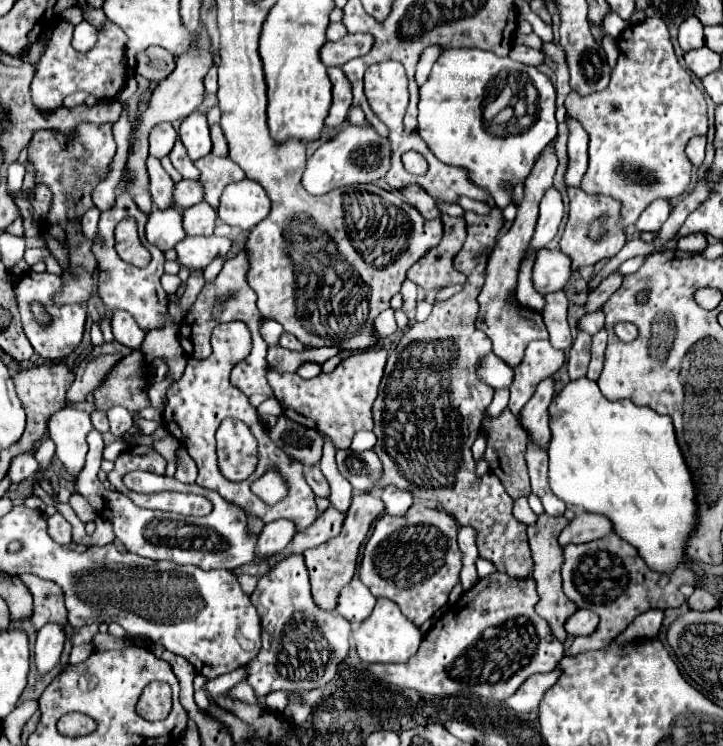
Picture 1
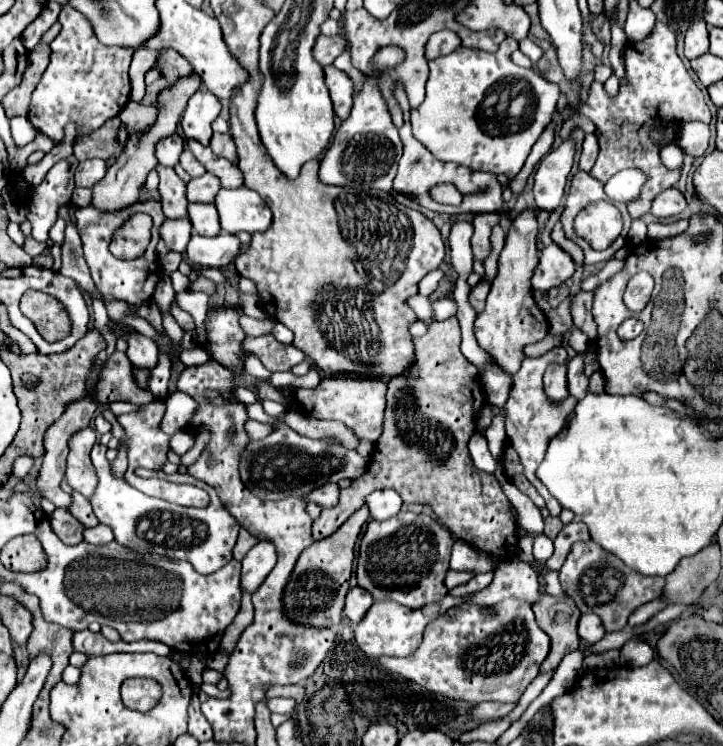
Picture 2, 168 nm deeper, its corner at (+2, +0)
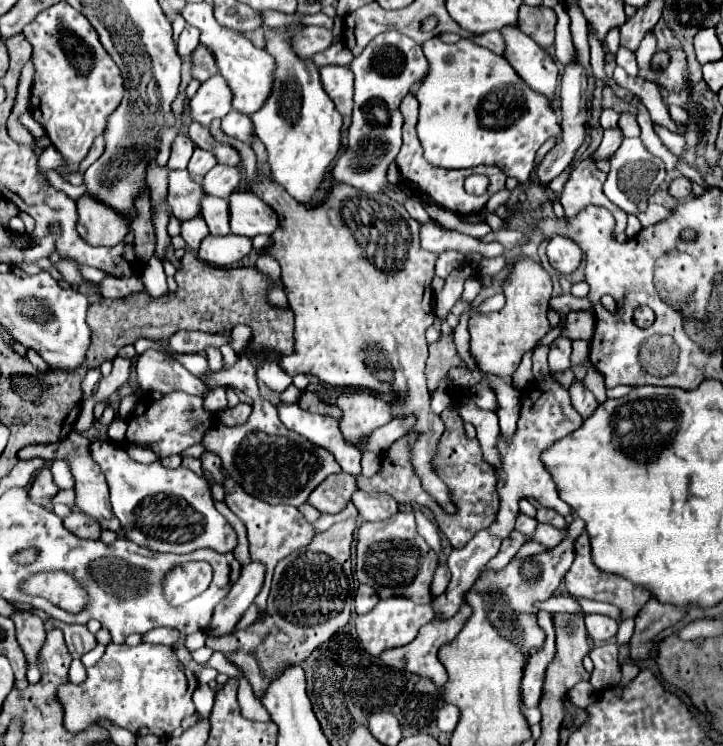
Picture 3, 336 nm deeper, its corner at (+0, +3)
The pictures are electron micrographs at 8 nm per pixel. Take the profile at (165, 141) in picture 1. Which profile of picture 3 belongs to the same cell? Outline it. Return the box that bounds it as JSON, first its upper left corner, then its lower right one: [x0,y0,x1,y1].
[167,132,195,170]

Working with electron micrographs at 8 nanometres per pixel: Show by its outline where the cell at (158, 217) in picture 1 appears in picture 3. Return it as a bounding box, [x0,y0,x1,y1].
[181,216,209,252]

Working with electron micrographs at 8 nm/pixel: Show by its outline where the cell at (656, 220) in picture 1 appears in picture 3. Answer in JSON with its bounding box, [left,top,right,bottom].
[669,178,691,200]

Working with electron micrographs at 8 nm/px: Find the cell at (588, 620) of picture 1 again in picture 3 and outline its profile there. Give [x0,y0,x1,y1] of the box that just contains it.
[585,614,617,642]

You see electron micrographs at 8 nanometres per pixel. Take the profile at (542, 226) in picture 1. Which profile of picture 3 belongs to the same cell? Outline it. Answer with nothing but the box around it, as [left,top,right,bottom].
[537,52,587,186]

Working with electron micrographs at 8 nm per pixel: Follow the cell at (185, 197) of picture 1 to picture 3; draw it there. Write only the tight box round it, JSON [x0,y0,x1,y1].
[203,164,241,198]

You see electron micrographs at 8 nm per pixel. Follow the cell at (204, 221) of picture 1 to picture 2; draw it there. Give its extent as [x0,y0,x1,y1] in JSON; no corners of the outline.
[189,203,221,237]

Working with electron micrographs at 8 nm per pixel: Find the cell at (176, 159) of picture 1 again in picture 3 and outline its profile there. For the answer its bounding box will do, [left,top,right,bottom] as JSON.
[189,148,217,176]

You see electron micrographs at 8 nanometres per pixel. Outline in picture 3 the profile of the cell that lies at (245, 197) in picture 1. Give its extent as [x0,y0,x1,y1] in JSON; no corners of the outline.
[229,192,279,238]

